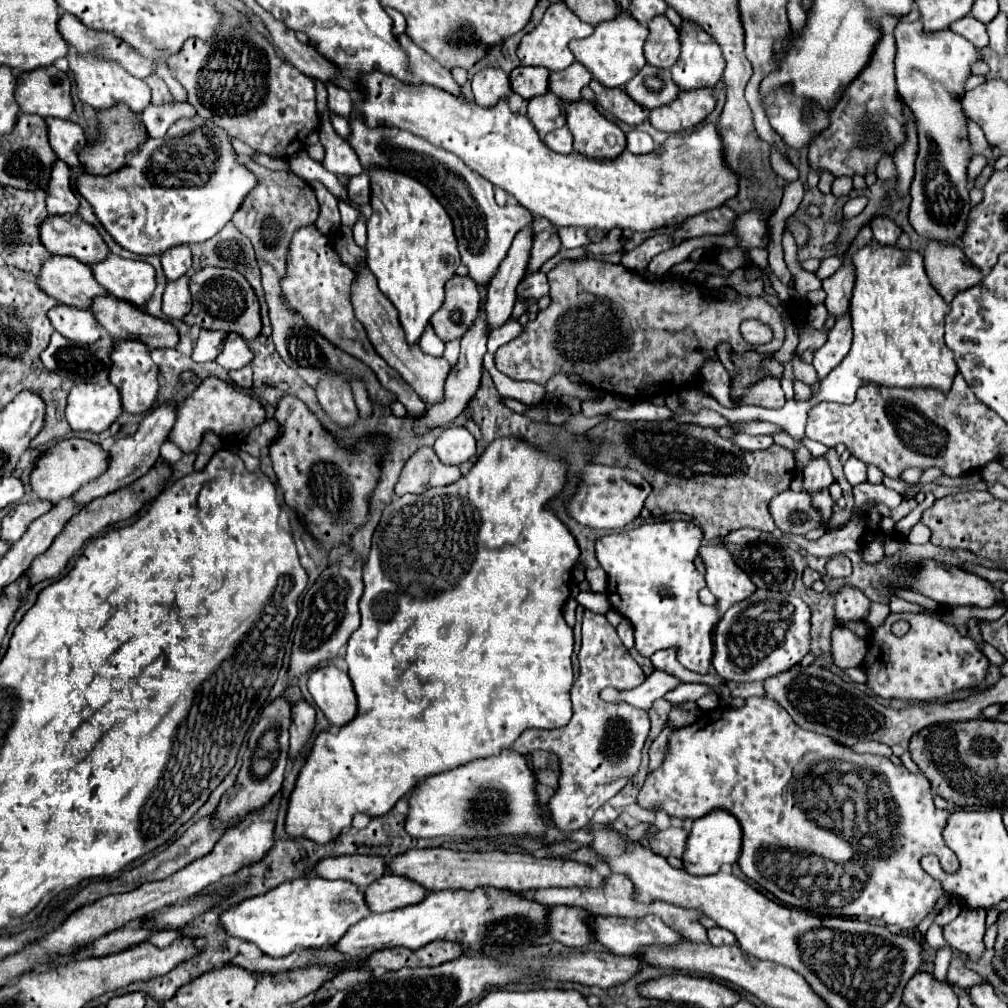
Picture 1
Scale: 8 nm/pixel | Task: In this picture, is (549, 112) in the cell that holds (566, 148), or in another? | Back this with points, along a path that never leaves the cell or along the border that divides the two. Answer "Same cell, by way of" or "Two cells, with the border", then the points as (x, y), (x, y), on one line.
Two cells, with the border (542, 138), (546, 136), (546, 134), (549, 134), (550, 132), (553, 132), (554, 130), (562, 128), (562, 126), (566, 125)

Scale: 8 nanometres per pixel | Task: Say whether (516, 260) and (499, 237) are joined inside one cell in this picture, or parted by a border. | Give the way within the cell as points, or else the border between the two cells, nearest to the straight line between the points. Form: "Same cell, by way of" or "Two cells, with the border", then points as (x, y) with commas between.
Two cells, with the border (483, 295), (487, 291), (488, 284), (497, 274), (500, 264), (508, 255), (508, 250), (512, 246), (516, 234), (520, 230), (532, 225)

